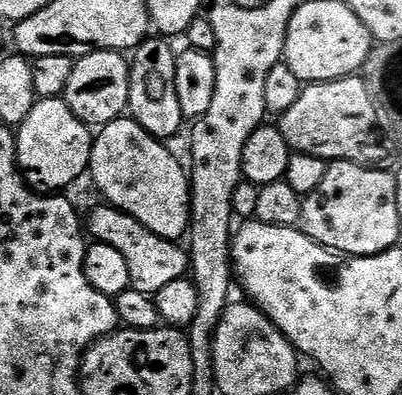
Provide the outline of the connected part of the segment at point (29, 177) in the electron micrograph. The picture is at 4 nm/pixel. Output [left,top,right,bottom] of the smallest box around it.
[16,98,94,193]

